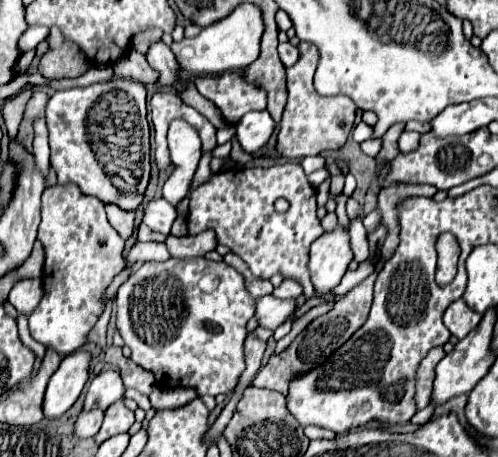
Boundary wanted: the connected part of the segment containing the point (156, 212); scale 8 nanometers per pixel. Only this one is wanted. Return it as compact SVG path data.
M163 197L161 199L151 199L145 205L145 211L143 211L143 223L149 229L159 231L163 235L169 235L175 217L177 217L175 207L171 203L167 203Z

